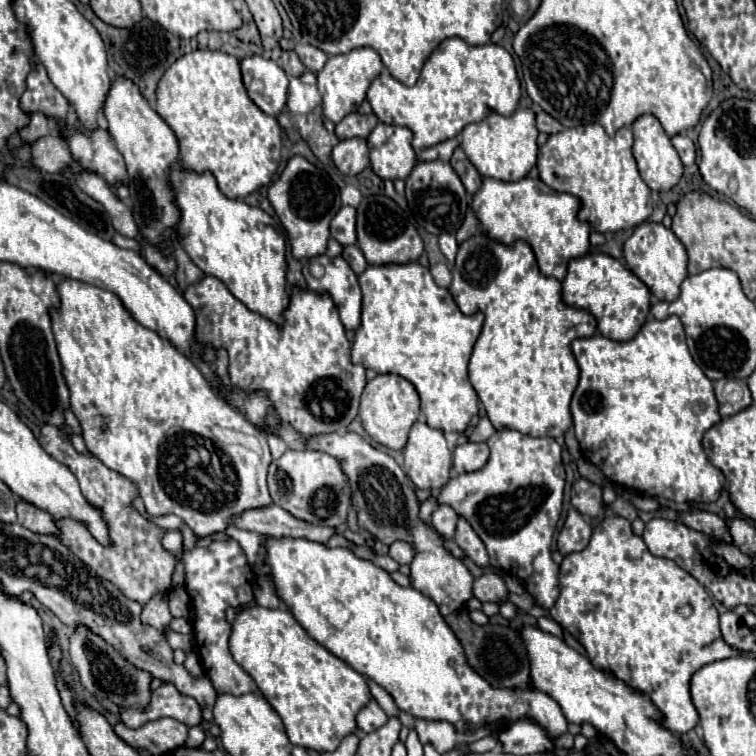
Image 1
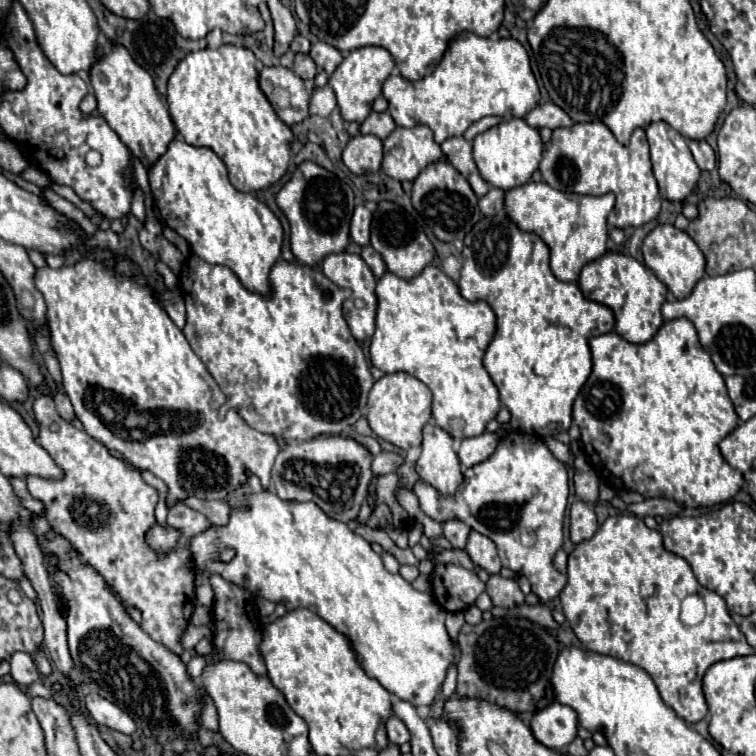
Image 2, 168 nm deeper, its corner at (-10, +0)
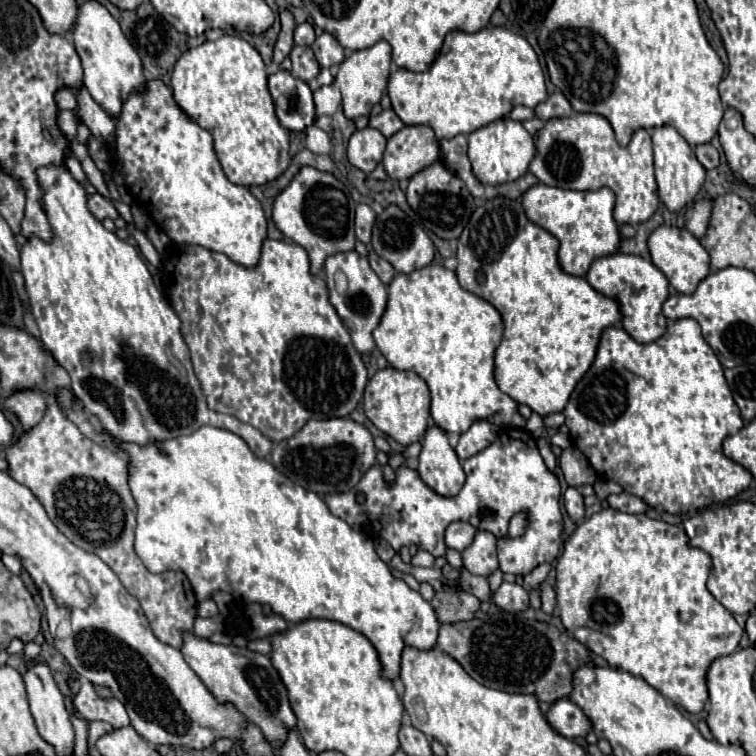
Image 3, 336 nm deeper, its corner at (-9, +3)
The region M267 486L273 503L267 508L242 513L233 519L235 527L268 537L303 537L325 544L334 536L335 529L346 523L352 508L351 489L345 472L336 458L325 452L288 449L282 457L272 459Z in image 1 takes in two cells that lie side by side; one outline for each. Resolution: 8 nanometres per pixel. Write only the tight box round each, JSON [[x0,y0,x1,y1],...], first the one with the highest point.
[[267,449,351,529],[233,503,335,544]]

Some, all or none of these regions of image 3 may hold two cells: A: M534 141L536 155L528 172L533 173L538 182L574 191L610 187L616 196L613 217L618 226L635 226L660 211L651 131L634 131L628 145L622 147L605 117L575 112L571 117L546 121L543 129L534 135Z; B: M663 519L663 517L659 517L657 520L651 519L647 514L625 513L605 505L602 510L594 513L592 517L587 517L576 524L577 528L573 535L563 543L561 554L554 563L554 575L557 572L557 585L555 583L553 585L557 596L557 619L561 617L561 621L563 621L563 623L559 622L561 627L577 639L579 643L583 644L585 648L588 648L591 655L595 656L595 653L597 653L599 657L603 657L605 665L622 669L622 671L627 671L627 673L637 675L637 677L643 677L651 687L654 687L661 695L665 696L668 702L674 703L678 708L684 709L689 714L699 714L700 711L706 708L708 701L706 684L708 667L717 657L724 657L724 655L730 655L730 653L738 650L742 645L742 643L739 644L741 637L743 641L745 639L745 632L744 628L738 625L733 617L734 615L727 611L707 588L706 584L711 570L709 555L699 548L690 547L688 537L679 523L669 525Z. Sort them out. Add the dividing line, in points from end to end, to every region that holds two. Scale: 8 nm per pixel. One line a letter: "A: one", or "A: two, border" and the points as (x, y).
A: one
B: one

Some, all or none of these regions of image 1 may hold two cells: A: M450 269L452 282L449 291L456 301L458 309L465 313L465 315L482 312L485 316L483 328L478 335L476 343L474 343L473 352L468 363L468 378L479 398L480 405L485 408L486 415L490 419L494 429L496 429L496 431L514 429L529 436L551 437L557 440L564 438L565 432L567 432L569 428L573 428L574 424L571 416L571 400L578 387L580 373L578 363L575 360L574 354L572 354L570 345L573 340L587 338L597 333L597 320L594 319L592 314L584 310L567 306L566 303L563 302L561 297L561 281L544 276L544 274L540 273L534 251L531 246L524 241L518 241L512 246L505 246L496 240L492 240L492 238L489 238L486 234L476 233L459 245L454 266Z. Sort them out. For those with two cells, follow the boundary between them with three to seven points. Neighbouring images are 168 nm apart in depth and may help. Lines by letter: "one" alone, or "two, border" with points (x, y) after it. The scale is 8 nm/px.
A: one

